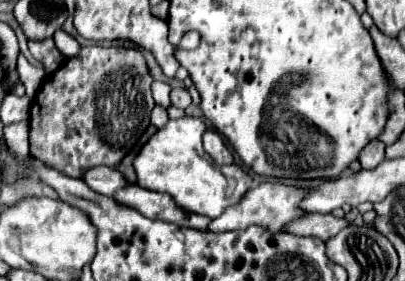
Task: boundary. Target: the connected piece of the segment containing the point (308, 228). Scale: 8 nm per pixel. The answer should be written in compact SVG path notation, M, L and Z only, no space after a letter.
M309 214L301 216L301 220L293 220L293 224L285 228L285 232L295 236L315 236L325 242L345 226L349 226L345 218L335 218L333 214Z

